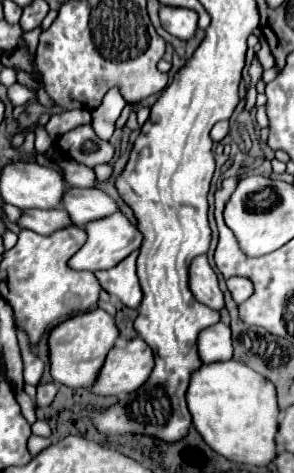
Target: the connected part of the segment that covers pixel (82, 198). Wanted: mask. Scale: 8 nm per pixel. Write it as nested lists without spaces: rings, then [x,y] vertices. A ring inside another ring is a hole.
[[[68,188],[64,208],[78,226],[88,224],[90,220],[100,220],[102,216],[112,216],[120,210],[116,200],[100,188]]]

